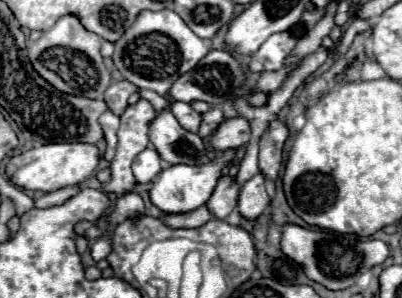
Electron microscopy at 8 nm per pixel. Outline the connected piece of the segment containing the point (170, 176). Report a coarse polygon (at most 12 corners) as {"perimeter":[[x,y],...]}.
{"perimeter":[[234,150],[202,166],[162,170],[150,200],[164,214],[208,202]]}

